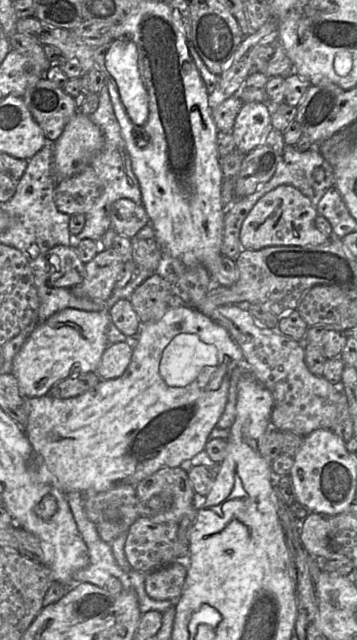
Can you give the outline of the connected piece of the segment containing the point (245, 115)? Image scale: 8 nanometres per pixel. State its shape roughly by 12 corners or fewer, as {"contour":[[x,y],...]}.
{"contour":[[266,103],[242,106],[231,131],[248,154],[272,129]]}

